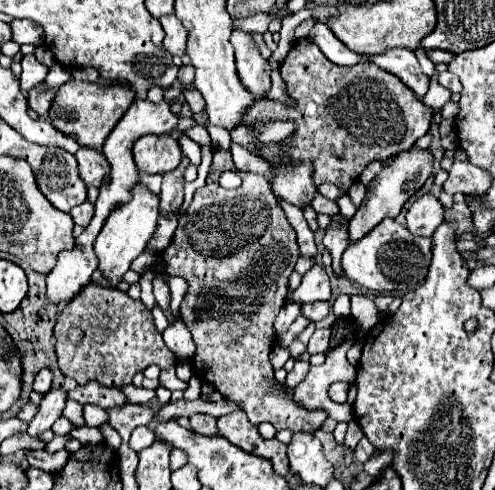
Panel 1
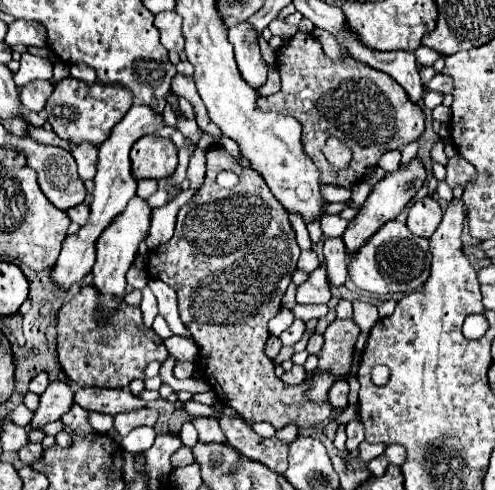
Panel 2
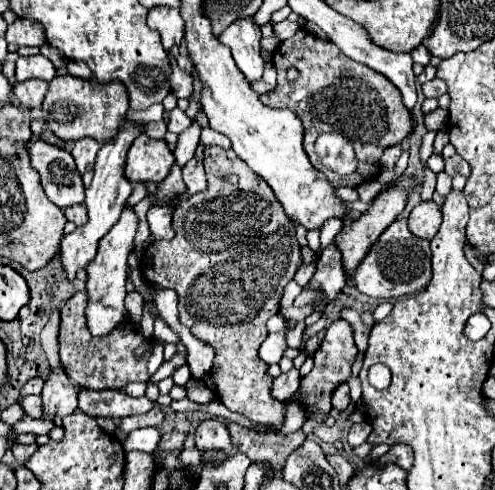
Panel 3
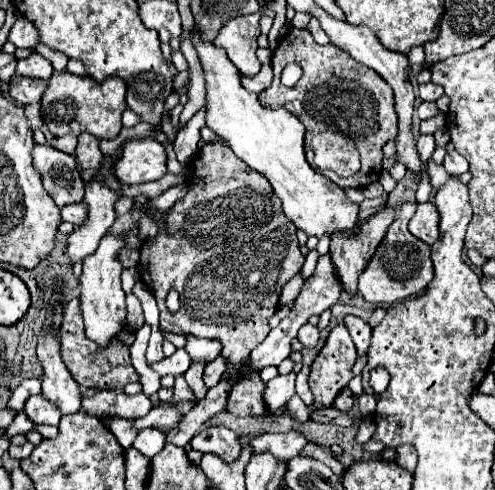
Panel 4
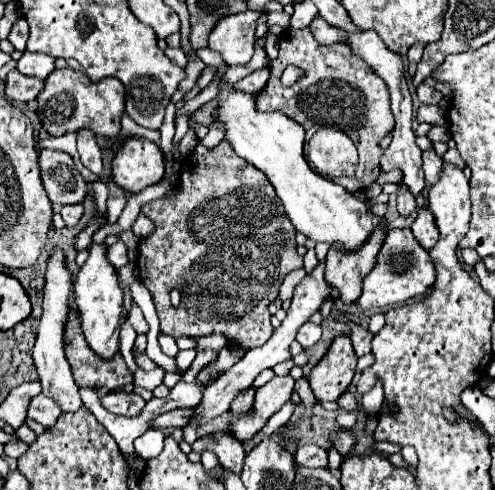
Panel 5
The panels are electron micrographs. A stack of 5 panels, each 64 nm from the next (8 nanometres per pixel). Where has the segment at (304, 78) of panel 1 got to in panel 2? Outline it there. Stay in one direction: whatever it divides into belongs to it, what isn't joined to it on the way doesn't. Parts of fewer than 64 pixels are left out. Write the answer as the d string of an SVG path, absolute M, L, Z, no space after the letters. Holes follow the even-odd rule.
M296 32L278 52L278 70L282 80L280 92L258 98L258 108L282 112L302 122L304 152L320 170L320 180L324 184L354 186L366 176L366 170L378 166L386 150L402 148L424 132L424 114L418 104L408 100L400 84L384 76L384 72L368 68L368 64L358 64L356 60L330 60L314 34ZM330 136L342 138L352 148L354 160L348 170L332 172L328 160L322 156L320 146L326 142L324 138Z

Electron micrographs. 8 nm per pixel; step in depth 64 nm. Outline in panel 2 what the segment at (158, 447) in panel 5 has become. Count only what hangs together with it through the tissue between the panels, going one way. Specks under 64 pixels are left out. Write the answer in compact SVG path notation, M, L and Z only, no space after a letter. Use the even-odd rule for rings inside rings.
M140 426L136 430L132 430L128 436L122 438L122 448L126 452L132 452L132 454L140 454L140 452L146 452L152 444L154 444L154 438L156 438L156 432L154 428L148 428L148 426Z

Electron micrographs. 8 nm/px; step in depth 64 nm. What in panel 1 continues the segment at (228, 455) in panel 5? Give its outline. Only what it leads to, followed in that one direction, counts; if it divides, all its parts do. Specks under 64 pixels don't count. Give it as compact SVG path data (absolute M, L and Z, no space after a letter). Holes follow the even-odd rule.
M194 414L190 418L190 424L192 424L194 432L198 432L202 436L216 436L218 434L218 430L216 430L216 418L212 418L212 416Z

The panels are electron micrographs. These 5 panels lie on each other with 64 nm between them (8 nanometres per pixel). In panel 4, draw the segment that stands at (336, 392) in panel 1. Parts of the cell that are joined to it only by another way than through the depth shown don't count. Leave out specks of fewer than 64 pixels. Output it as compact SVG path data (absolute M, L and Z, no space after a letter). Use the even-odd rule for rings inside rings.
M344 388L344 392L340 392L334 400L334 408L348 412L348 410L352 410L352 406L354 406L354 394L350 392L350 388Z

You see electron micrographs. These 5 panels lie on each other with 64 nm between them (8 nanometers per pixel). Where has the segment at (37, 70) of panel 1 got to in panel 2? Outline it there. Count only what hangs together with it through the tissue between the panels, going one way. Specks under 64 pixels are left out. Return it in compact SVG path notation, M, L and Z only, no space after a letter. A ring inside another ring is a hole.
M22 54L20 58L20 70L14 74L16 86L22 88L24 84L32 80L52 80L52 62L48 58L32 56L32 54Z

